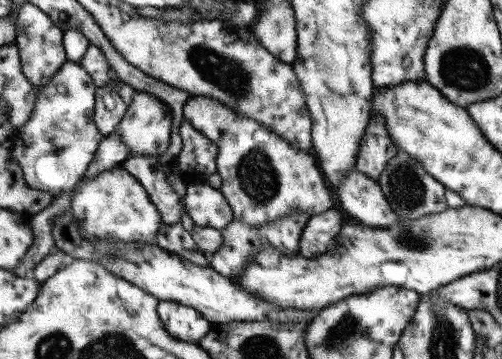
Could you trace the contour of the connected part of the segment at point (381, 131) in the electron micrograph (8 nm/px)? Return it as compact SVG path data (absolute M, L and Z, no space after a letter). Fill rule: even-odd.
M372 113L359 141L356 170L377 181L386 163L397 151L397 147L389 138L383 119L377 113Z

